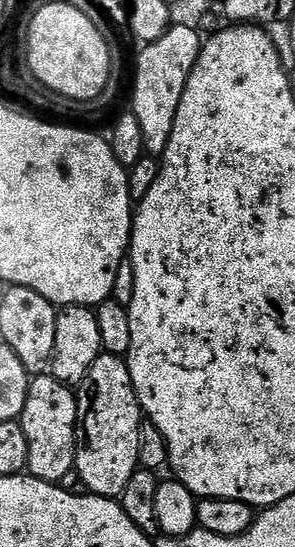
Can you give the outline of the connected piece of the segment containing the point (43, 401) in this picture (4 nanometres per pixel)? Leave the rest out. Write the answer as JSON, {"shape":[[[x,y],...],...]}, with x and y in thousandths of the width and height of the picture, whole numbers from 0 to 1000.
{"shape":[[[129,684],[98,697],[92,735],[68,773],[81,801],[95,801],[98,868],[166,885],[207,887],[224,868],[254,861],[251,839],[264,828],[264,726],[254,711],[207,702],[186,687]]]}

